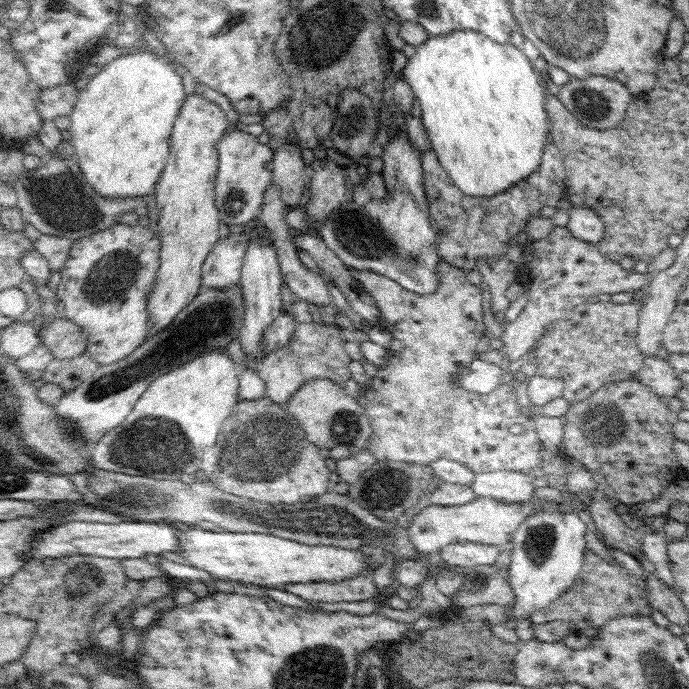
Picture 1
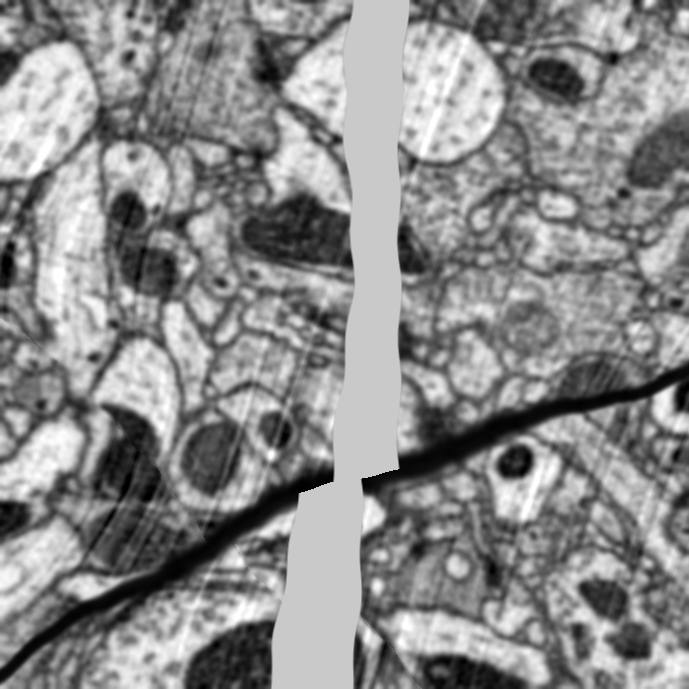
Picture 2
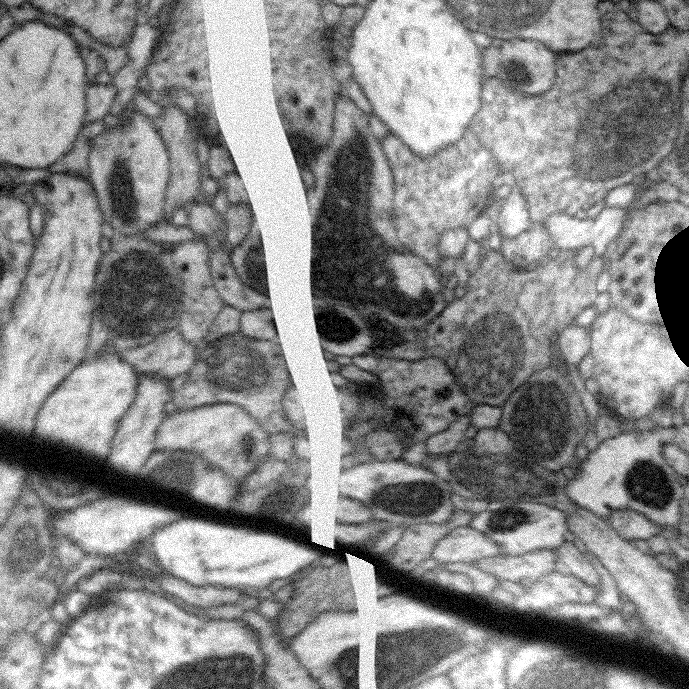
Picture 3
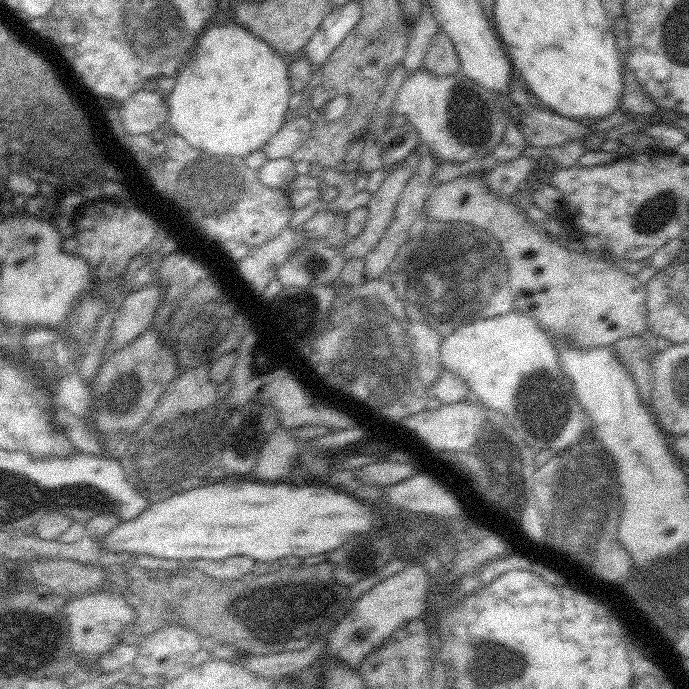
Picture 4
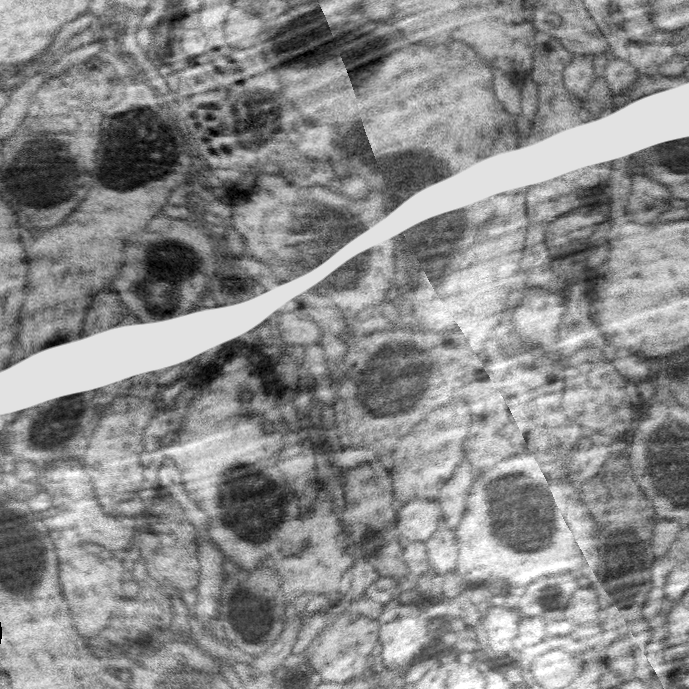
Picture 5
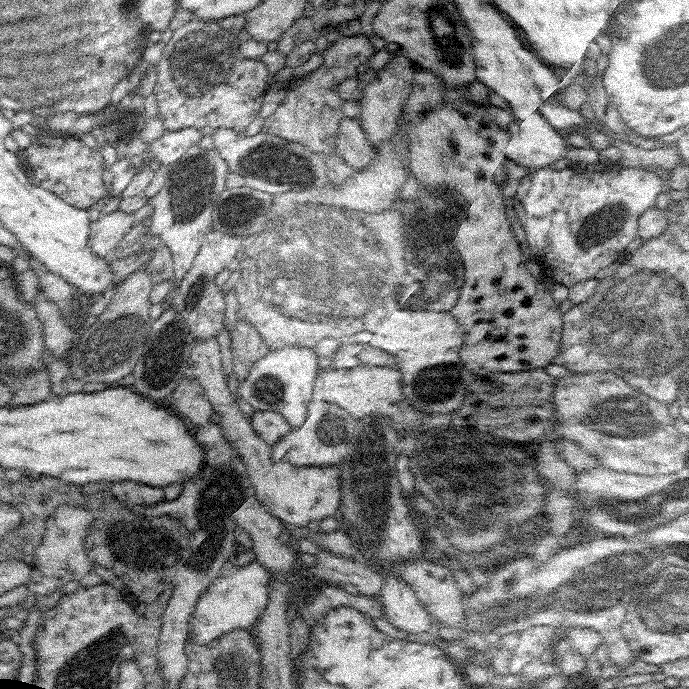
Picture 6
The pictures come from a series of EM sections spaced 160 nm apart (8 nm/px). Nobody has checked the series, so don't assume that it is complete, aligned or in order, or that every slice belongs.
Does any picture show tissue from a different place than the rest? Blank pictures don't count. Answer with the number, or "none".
5

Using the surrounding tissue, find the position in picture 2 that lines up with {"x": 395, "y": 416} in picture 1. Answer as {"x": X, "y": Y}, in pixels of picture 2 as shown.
{"x": 325, "y": 409}

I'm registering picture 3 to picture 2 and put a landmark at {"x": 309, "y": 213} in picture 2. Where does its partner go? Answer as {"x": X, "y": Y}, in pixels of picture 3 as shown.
{"x": 342, "y": 243}

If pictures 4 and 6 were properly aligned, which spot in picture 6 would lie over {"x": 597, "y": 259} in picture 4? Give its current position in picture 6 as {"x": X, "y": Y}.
{"x": 537, "y": 282}

